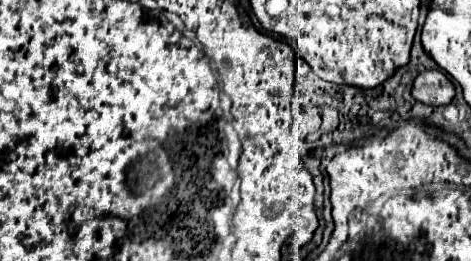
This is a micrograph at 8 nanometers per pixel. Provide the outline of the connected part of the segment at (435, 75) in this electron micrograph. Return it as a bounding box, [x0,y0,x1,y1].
[413,70,455,106]

